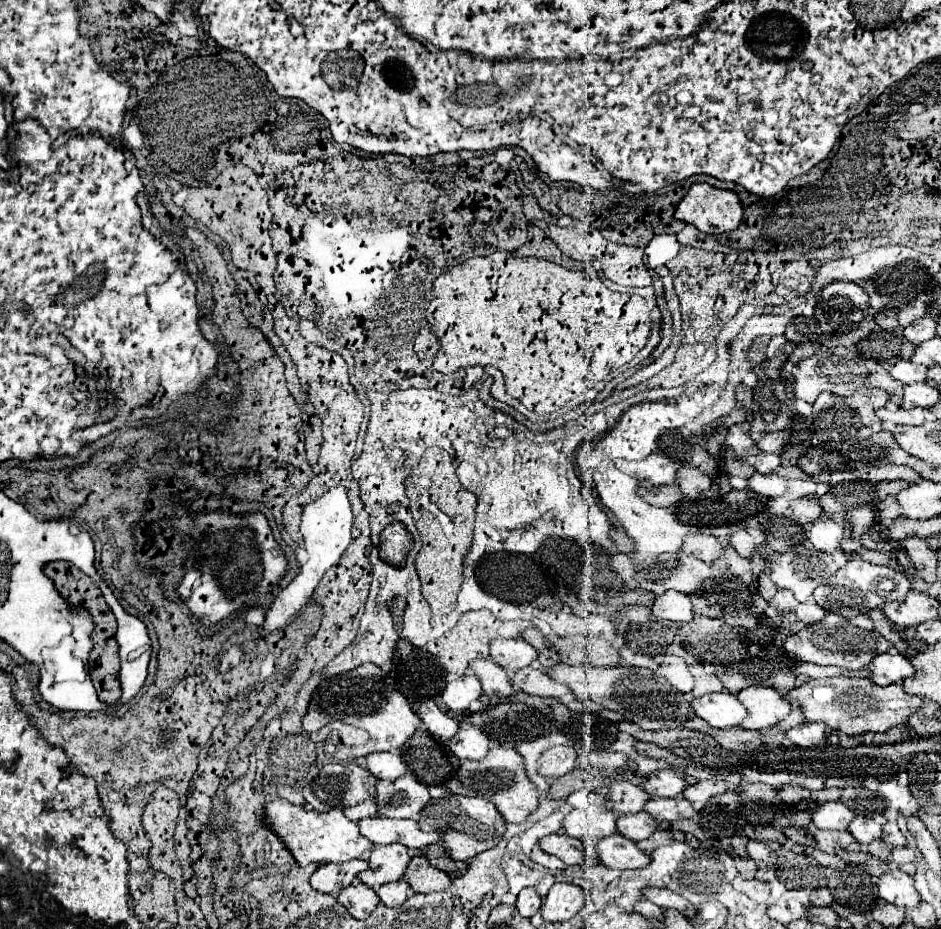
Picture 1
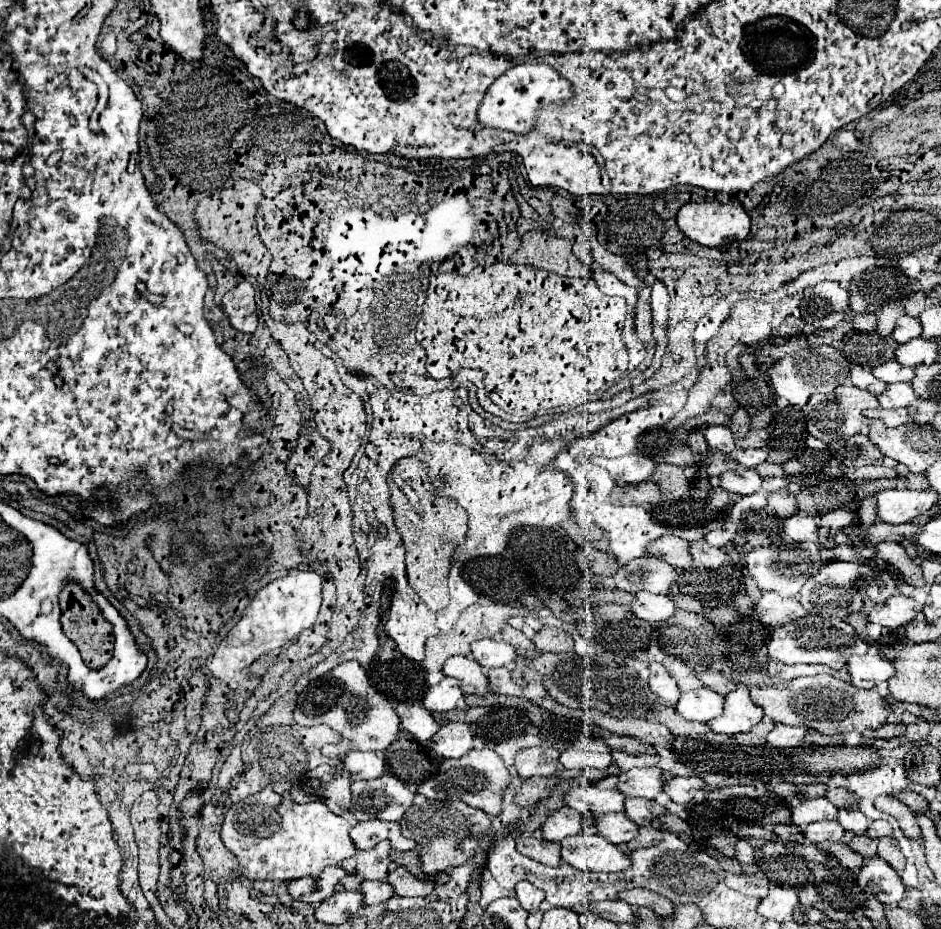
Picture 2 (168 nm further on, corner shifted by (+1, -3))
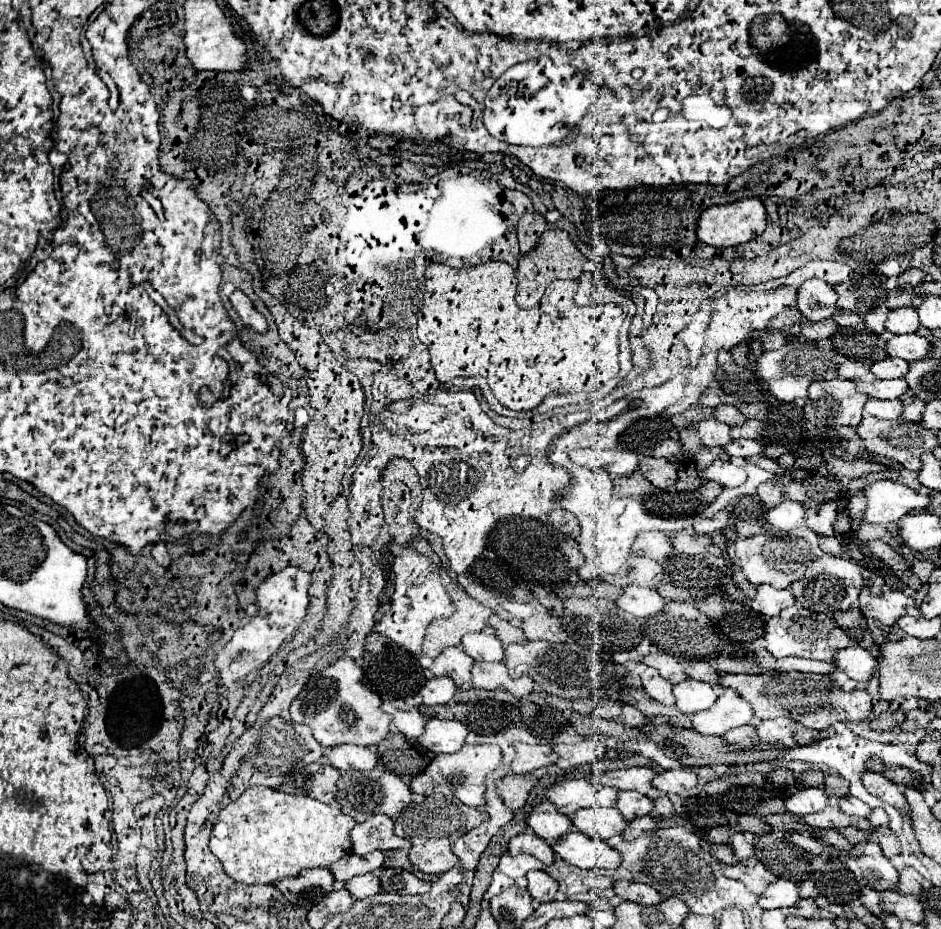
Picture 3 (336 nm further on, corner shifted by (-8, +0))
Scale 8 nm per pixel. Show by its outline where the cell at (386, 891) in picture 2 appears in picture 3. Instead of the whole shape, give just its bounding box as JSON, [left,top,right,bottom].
[346,873,380,899]

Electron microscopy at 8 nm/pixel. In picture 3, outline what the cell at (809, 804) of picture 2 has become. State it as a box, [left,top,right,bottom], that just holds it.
[786,787,830,817]

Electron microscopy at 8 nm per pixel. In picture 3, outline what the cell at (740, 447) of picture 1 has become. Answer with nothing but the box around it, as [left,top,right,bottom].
[698,419,732,447]

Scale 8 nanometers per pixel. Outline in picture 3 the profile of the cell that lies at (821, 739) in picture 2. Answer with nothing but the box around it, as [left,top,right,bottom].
[796,727,834,745]

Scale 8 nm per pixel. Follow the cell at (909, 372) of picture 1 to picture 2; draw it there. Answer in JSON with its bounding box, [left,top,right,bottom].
[871,360,915,384]

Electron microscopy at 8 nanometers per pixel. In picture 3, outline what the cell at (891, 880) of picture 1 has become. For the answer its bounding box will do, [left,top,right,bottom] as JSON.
[848,843,900,891]

